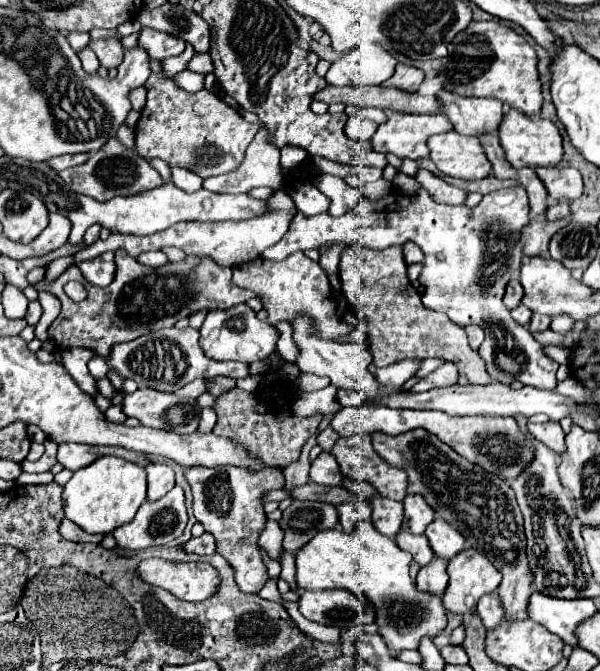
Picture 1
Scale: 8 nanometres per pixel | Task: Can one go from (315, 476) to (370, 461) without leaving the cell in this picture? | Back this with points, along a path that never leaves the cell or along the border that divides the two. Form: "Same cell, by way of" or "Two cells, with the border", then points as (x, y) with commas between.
Two cells, with the border (331, 452), (334, 455), (336, 462), (338, 462), (339, 469), (341, 470), (341, 473), (345, 476), (345, 478)

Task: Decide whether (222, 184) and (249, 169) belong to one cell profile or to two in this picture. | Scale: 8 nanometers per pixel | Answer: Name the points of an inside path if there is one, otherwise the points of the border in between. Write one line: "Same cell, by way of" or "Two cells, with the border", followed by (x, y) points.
Same cell, by way of (221, 183)

